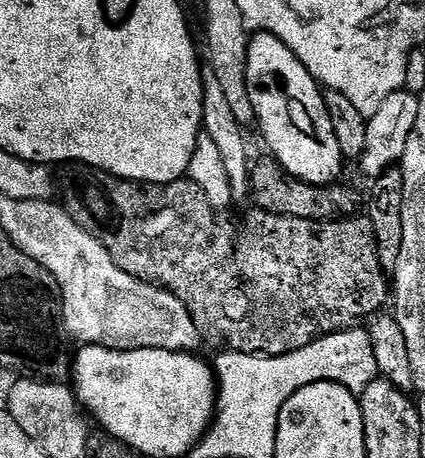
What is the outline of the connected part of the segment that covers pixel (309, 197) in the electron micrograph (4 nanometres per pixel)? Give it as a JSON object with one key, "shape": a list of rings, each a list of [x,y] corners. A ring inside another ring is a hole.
{"shape":[[[272,155],[254,162],[252,168],[252,200],[258,210],[271,215],[288,215],[302,219],[322,219],[330,221],[336,217],[351,217],[359,207],[359,195],[351,187],[342,187],[336,181],[330,185],[306,183],[287,174]]]}

